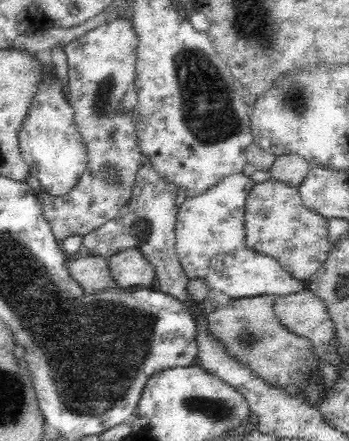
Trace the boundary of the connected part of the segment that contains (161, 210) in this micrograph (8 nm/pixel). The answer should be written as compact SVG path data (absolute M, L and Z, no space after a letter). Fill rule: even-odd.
M148 161L137 171L133 193L129 204L118 212L113 220L106 221L98 229L82 236L82 249L85 253L105 258L122 249L139 249L154 266L154 278L158 279L158 289L183 302L192 310L199 309L199 302L189 296L187 285L190 281L175 253L175 223L177 220L176 196L178 189L166 182L157 173L156 167Z

